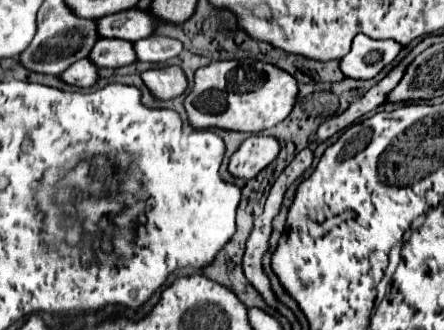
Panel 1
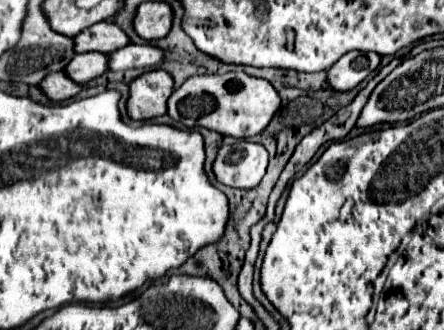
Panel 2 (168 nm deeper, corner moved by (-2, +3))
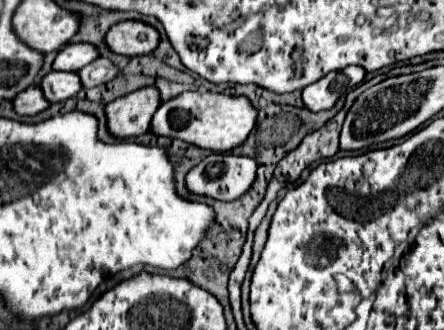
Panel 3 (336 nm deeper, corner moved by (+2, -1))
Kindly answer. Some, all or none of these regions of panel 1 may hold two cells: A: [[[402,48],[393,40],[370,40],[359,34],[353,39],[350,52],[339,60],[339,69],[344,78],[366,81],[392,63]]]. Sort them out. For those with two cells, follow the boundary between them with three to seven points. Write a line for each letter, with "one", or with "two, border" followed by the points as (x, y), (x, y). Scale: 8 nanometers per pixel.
A: one

